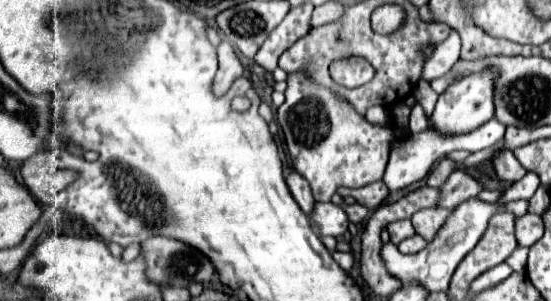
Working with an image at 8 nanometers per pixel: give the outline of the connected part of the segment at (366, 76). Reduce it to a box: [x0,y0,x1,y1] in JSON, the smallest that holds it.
[330,56,374,88]

